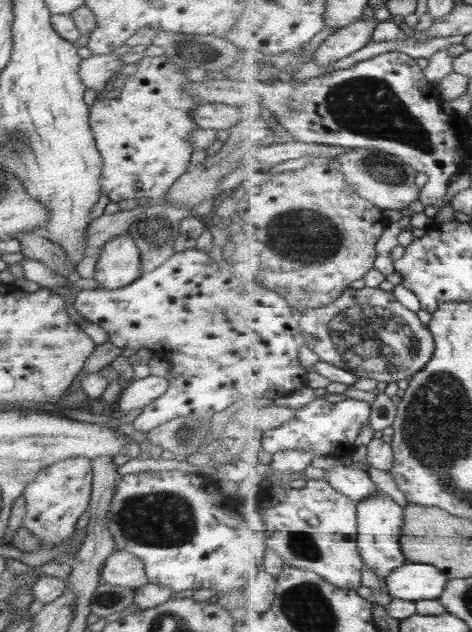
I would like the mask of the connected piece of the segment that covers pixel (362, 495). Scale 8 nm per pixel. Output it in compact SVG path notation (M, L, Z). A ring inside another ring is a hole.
M351 467L329 469L328 480L333 487L348 495L351 499L358 501L358 503L379 491L367 471L351 469Z

